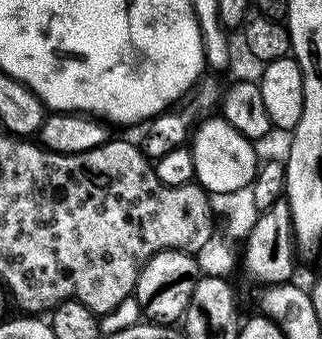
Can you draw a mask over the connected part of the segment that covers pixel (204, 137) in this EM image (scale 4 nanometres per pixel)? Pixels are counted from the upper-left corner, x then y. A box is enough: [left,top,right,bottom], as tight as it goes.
[190,116,258,194]

